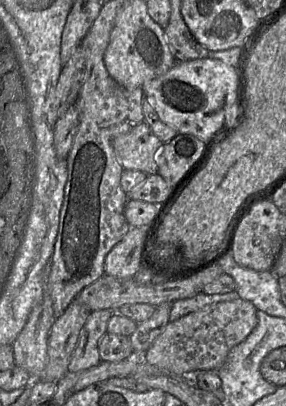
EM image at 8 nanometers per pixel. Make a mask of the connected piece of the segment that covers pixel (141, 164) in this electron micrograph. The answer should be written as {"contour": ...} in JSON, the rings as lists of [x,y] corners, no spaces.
{"contour":[[[145,121],[128,133],[115,137],[112,145],[124,170],[157,174],[157,156],[163,143]]]}

